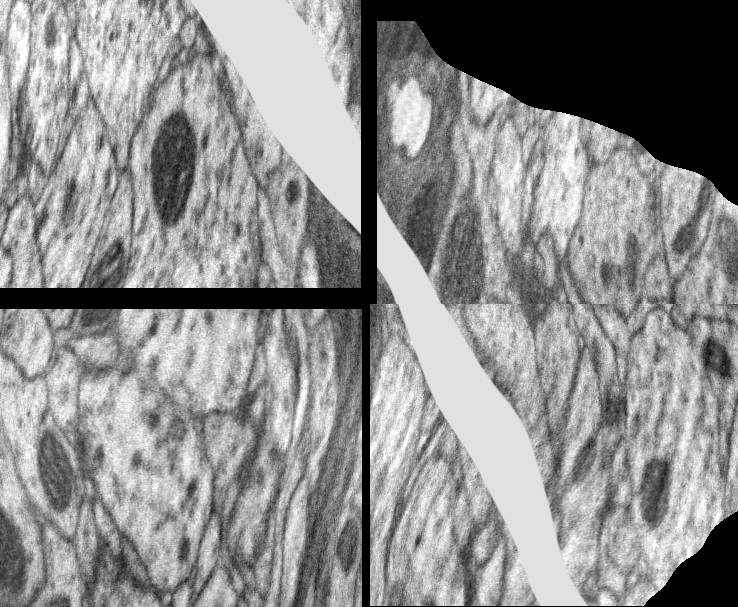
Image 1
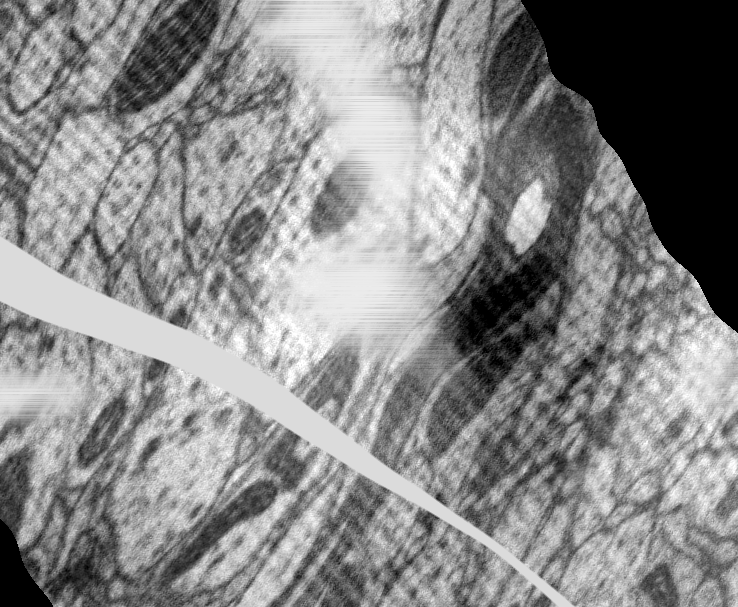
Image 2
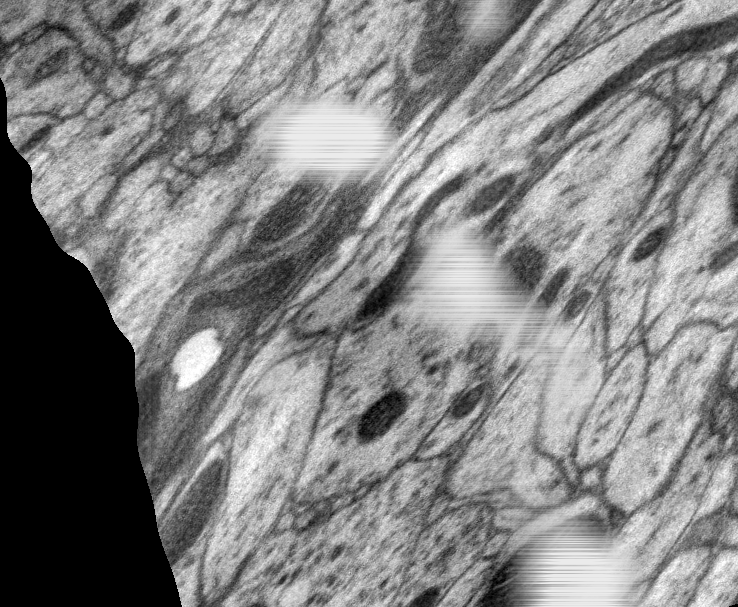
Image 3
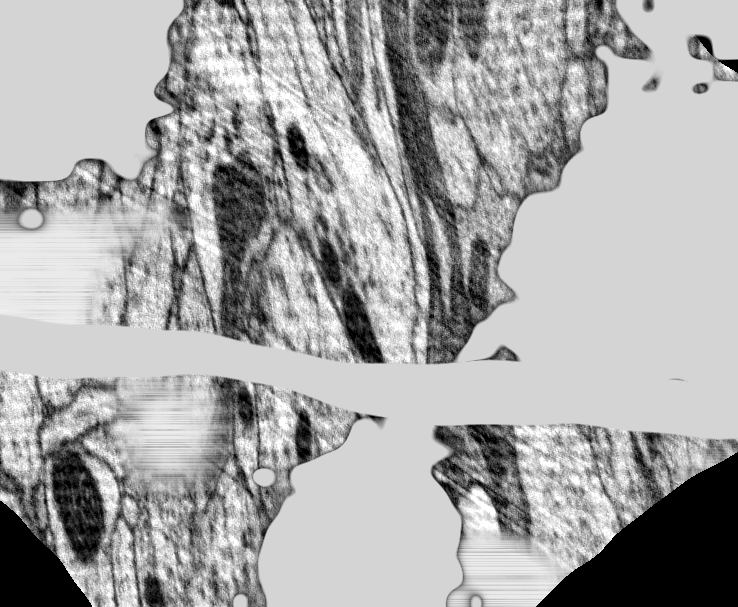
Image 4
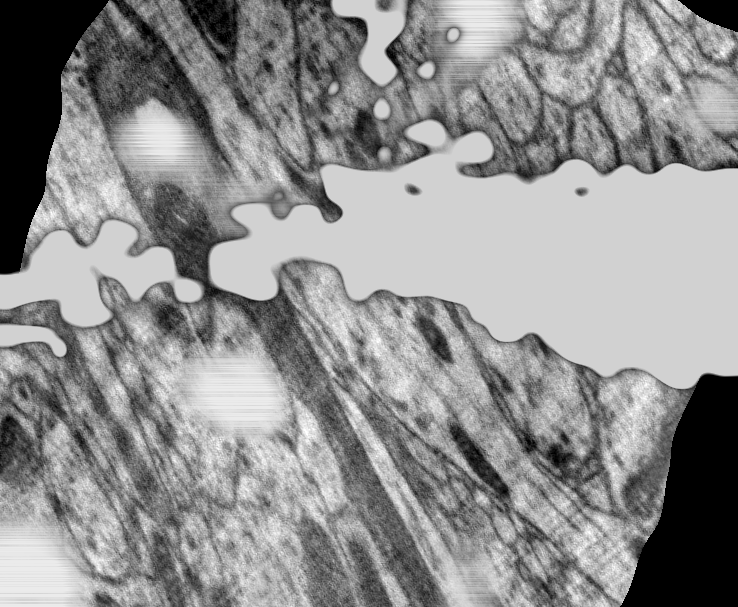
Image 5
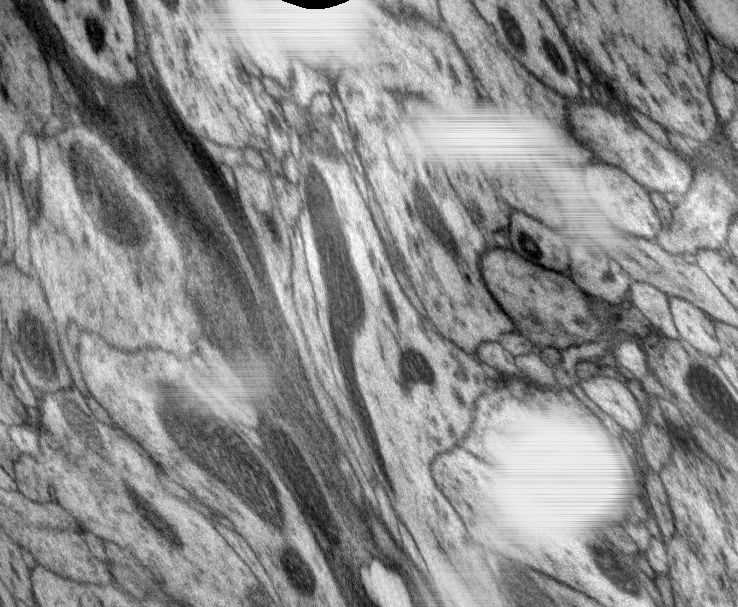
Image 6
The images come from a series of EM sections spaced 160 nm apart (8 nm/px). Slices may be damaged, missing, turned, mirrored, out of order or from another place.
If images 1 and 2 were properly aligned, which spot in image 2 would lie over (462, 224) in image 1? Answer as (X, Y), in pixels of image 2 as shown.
(516, 336)

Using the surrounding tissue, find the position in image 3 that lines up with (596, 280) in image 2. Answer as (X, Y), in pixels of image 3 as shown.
(154, 277)

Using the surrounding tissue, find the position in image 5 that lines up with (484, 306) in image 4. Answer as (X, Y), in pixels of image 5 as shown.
(225, 303)

